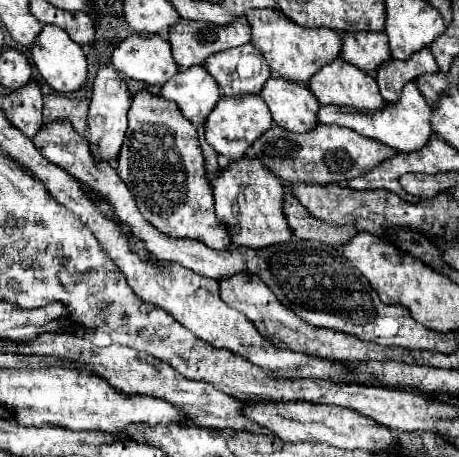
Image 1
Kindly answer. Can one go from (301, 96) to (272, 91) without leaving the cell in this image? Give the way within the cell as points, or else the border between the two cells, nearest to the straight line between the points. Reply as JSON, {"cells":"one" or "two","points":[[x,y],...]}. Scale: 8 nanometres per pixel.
{"cells":"one","points":[[300,97]]}

